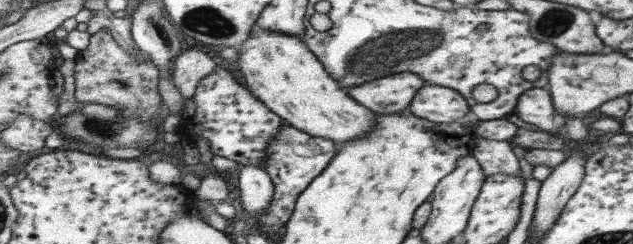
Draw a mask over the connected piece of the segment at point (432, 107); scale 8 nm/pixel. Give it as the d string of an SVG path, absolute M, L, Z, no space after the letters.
M442 85L422 87L411 104L412 112L437 124L454 123L469 116L469 101L462 93Z

